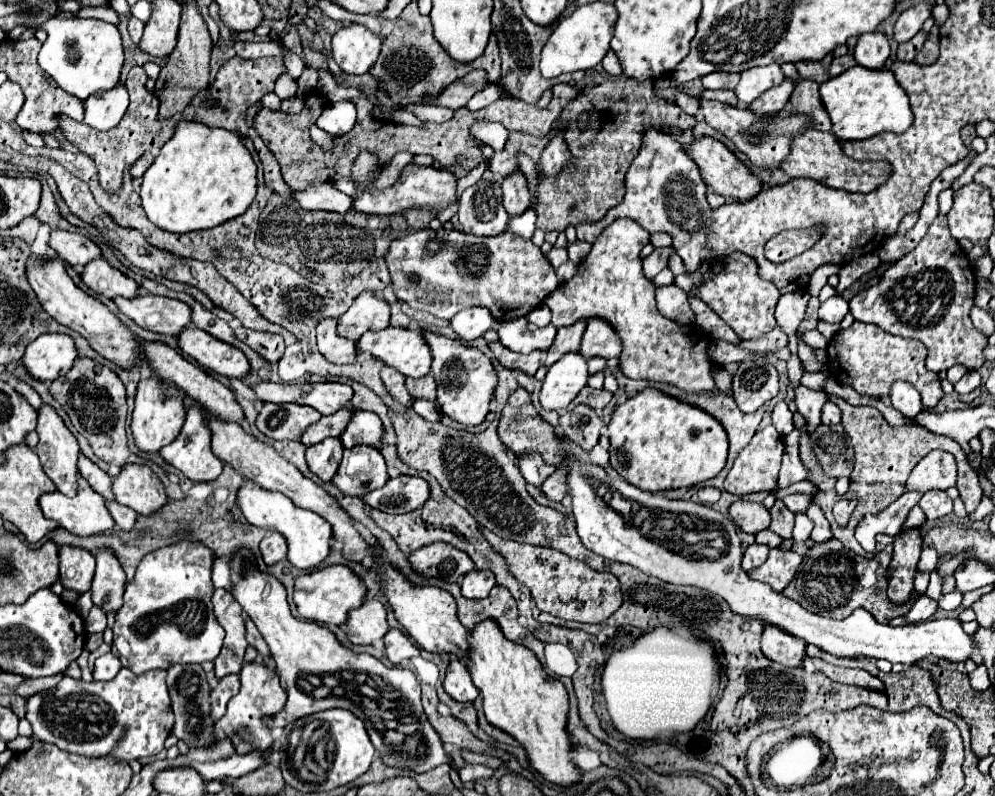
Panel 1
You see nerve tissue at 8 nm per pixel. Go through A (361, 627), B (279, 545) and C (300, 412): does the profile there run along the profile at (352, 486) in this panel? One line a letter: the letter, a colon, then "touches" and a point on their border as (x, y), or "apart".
A: apart
B: apart
C: apart

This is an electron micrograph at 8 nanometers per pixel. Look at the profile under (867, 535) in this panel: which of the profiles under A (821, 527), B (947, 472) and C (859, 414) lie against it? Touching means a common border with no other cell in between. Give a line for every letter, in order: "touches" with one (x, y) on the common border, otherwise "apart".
A: apart
B: touches (914, 491)
C: touches (871, 514)

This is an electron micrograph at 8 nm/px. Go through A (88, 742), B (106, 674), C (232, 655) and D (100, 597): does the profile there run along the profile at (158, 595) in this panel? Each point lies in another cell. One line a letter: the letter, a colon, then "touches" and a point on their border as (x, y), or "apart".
A: touches (144, 672)
B: touches (117, 657)
C: touches (218, 623)
D: touches (123, 597)

